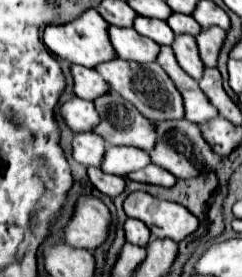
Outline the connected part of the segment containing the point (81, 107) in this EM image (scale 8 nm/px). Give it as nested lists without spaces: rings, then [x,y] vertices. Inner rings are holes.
[[[71,99],[67,103],[61,105],[61,115],[65,119],[65,123],[75,131],[75,133],[83,133],[83,131],[93,131],[99,125],[99,113],[95,111],[95,105],[91,101],[85,99]]]

